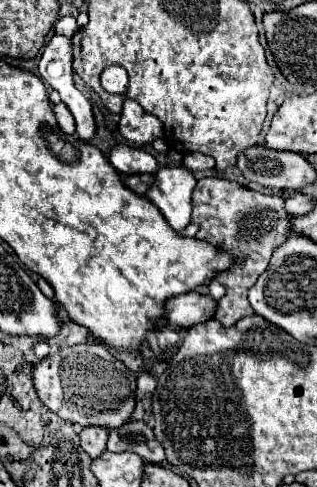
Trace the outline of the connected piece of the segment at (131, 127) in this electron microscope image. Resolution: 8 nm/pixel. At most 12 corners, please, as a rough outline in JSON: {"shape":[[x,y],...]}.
{"shape":[[126,97],[119,132],[137,146],[163,138],[163,122]]}

